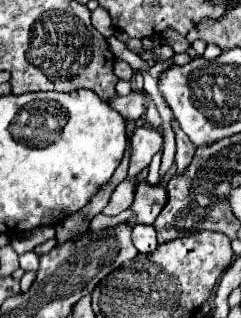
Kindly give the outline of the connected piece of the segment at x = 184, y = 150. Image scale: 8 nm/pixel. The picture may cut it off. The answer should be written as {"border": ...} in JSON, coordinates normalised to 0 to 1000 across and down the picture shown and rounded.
{"border":[[[714,377],[714,409],[722,409],[722,421],[730,421],[730,528],[755,541],[755,535],[788,516],[813,459],[797,459],[797,447],[788,447],[780,428],[747,409],[747,396],[739,396],[730,377]]]}

